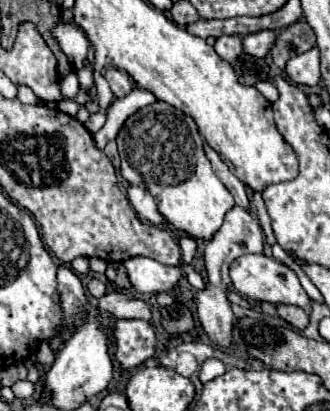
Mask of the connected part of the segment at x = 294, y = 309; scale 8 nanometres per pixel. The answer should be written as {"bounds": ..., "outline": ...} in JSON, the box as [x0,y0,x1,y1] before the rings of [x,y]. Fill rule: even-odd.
{"bounds":[278,306,308,330],"outline":[[[278,306],[278,316],[298,330],[304,330],[308,326],[308,314],[298,306]]]}

